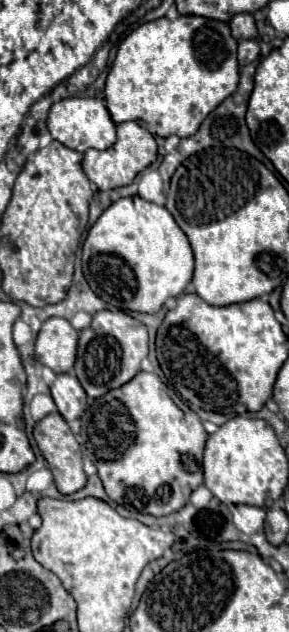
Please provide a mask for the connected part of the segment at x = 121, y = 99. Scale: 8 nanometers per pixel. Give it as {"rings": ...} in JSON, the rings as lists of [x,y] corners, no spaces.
{"rings":[[[167,16],[159,18],[159,20],[153,20],[153,22],[145,22],[141,24],[135,32],[131,32],[119,46],[117,50],[117,56],[113,60],[113,66],[109,70],[109,76],[107,76],[107,84],[105,84],[105,104],[107,104],[107,110],[113,118],[115,124],[121,124],[121,122],[127,122],[127,120],[135,120],[135,122],[141,122],[143,126],[147,126],[147,130],[155,136],[171,136],[171,134],[177,134],[179,138],[185,138],[185,136],[191,136],[197,132],[199,124],[205,120],[205,116],[217,108],[229,94],[233,94],[233,90],[237,88],[239,84],[239,64],[237,64],[237,40],[231,36],[229,32],[229,26],[227,22],[219,22],[219,20],[209,20],[209,18],[203,18],[203,16],[179,16],[175,20],[169,20]]]}

